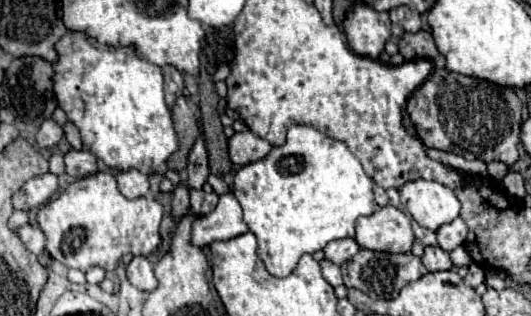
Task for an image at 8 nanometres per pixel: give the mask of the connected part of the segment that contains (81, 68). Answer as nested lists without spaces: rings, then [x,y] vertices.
[[[70,31],[66,33],[66,37],[62,37],[62,41],[58,41],[58,55],[60,59],[54,65],[54,93],[58,99],[58,107],[62,107],[68,119],[78,127],[82,149],[94,153],[116,171],[132,167],[140,169],[144,175],[160,171],[166,159],[178,149],[172,115],[164,103],[164,81],[160,67],[136,57],[132,47],[94,47],[80,31]]]

